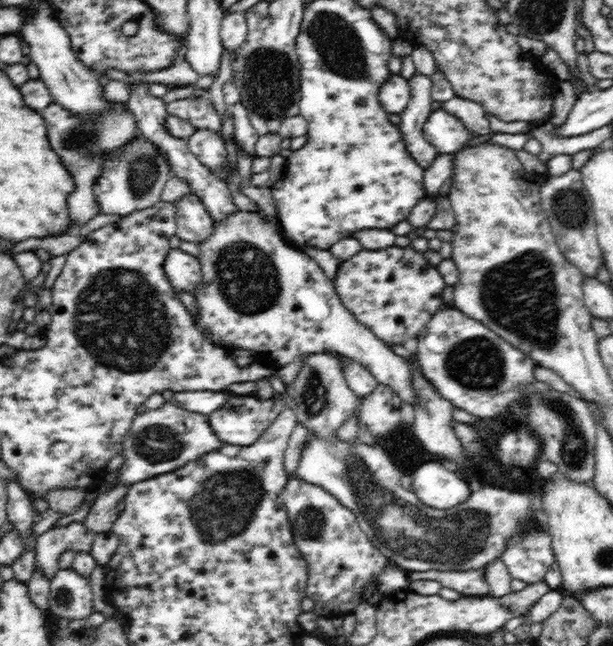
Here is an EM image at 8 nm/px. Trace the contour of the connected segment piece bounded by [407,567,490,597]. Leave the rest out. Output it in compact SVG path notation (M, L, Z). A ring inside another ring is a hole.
M484 567L478 570L426 572L407 571L410 581L435 580L441 586L456 590L464 597L483 597L490 594L489 584L485 579Z

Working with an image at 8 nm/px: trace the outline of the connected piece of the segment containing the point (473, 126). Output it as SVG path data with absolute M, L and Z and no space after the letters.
M455 96L447 100L442 108L461 120L473 136L484 136L491 132L490 123L486 118L487 112L480 102Z

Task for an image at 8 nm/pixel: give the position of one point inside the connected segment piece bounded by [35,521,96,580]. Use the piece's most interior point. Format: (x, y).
(53, 542)

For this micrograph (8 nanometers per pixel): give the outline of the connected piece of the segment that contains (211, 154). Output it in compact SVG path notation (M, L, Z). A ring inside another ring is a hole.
M195 128L194 134L186 141L192 154L214 174L220 170L220 166L226 164L228 153L220 133Z

